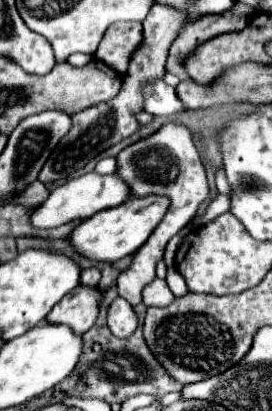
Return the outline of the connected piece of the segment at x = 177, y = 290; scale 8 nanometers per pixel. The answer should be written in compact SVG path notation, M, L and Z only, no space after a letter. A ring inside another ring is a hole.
M173 266L169 268L169 274L167 274L167 284L169 284L169 288L171 288L171 292L173 292L175 296L185 296L185 294L189 292L189 288L187 288L185 280L177 274L177 270L175 270Z

